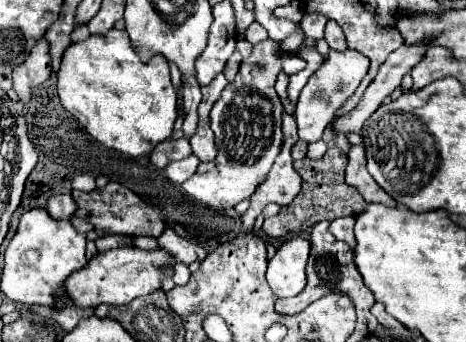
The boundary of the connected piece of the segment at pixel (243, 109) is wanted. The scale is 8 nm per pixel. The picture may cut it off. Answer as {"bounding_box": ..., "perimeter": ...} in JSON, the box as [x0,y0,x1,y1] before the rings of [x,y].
{"bounding_box":[183,39,299,209],"perimeter":[[[265,39],[261,41],[259,45],[253,47],[253,53],[251,57],[259,57],[259,59],[265,59],[267,61],[267,67],[265,71],[257,71],[251,63],[251,59],[245,59],[241,61],[241,67],[239,67],[239,73],[235,77],[233,83],[229,83],[221,97],[215,101],[213,109],[211,109],[211,129],[215,133],[215,145],[217,145],[217,157],[215,161],[211,163],[201,163],[197,167],[197,173],[183,183],[183,189],[187,191],[187,195],[191,195],[193,199],[209,205],[211,209],[233,209],[239,201],[243,199],[249,199],[255,189],[265,181],[275,157],[279,155],[281,151],[281,145],[283,145],[283,133],[281,133],[281,117],[283,117],[283,107],[279,103],[279,97],[275,93],[275,81],[277,81],[277,75],[281,73],[281,55],[297,55],[299,49],[295,51],[283,51],[281,45],[273,39]]]}

